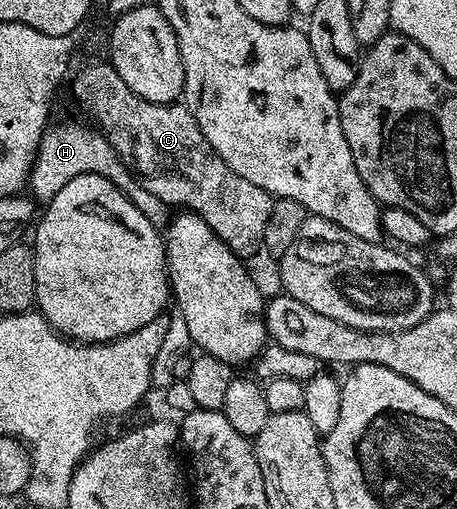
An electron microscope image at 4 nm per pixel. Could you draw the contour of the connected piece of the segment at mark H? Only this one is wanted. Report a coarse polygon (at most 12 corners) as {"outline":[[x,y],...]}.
{"outline":[[92,126],[46,130],[27,187],[48,205],[67,181],[107,177],[154,225],[165,204],[147,193]]}

